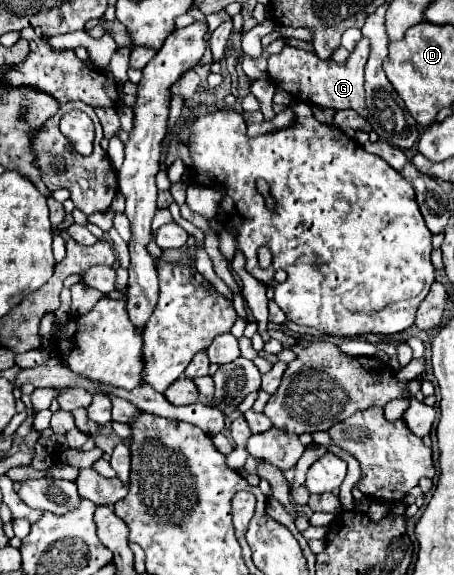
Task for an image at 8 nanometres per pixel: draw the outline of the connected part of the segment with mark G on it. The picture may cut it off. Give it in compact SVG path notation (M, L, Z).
M366 37L360 39L356 49L350 53L348 61L338 65L332 59L322 61L312 53L306 53L296 47L284 47L280 53L268 57L268 75L276 87L292 93L304 103L330 107L330 109L354 109L358 115L366 117L364 105L364 65L368 61L370 41Z

